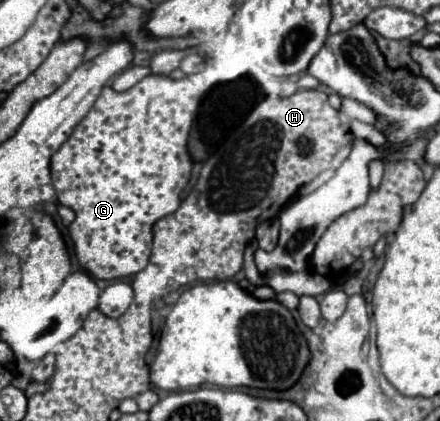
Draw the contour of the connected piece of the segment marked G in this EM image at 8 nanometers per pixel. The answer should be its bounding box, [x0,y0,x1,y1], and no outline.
[51,75,205,279]

